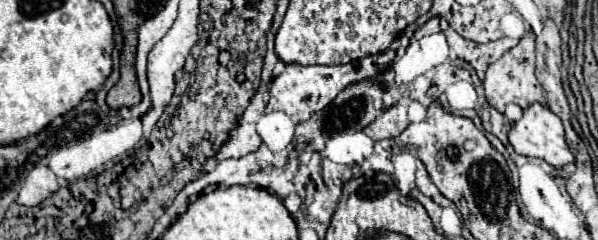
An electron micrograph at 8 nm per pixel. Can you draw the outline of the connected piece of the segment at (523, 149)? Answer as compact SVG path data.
M534 103L528 109L524 109L522 119L518 119L512 125L512 129L508 133L508 139L510 139L510 145L514 147L514 151L518 155L544 159L552 167L562 167L562 165L574 161L574 155L572 155L572 151L568 149L568 145L564 141L564 127L562 127L560 119L548 107L544 107L540 103Z

